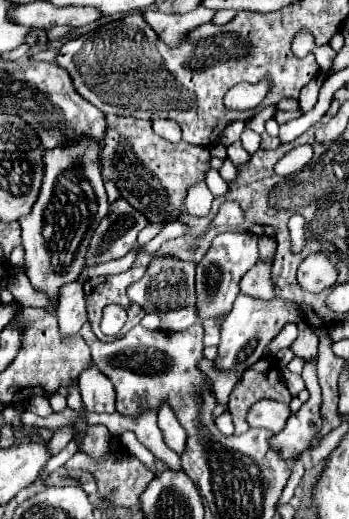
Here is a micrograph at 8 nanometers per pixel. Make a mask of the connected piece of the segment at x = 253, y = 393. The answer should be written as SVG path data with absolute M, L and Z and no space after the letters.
M271 360L272 367L267 370L259 370L257 366L249 368L239 378L237 386L229 396L229 414L235 424L235 434L243 434L249 430L249 424L245 422L245 414L255 402L263 398L271 398L289 404L293 398L281 380L281 372L275 360Z

